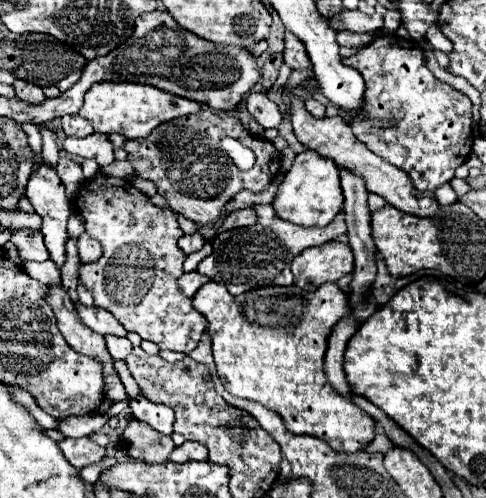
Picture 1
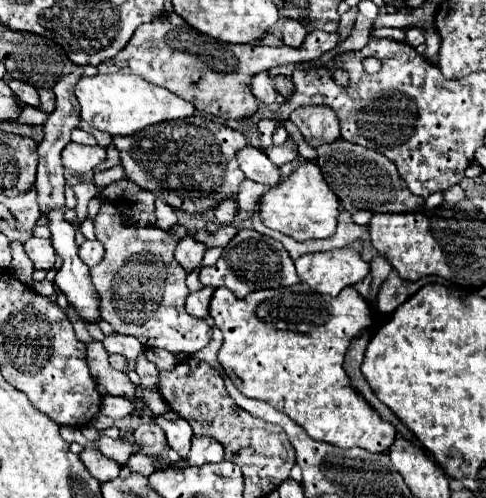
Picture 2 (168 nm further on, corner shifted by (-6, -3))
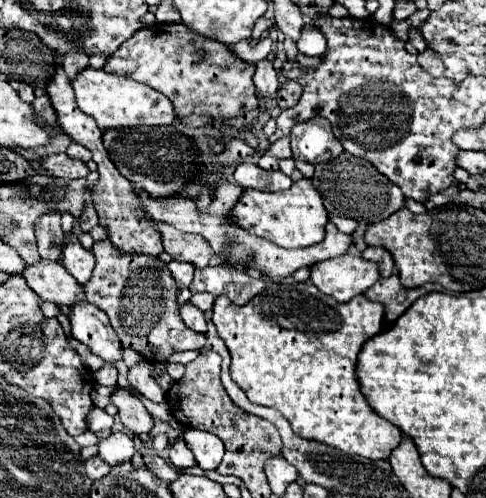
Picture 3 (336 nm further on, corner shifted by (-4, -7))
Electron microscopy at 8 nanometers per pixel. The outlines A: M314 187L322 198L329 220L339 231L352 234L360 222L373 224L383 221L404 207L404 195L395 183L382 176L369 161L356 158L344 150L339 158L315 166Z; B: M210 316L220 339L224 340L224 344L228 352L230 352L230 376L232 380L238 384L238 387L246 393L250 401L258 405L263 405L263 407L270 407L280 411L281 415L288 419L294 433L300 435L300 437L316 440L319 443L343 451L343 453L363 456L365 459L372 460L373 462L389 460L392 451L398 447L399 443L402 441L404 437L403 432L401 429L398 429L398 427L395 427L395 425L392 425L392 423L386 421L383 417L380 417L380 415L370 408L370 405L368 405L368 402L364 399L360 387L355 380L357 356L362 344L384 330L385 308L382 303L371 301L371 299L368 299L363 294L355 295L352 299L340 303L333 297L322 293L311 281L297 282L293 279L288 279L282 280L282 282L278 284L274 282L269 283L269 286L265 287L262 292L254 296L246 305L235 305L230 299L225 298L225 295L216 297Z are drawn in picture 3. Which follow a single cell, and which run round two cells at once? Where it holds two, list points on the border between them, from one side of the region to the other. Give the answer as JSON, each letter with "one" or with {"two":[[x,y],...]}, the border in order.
{"A":{"two":[[329,214],[345,215],[353,218],[358,223]]},"B":"one"}

